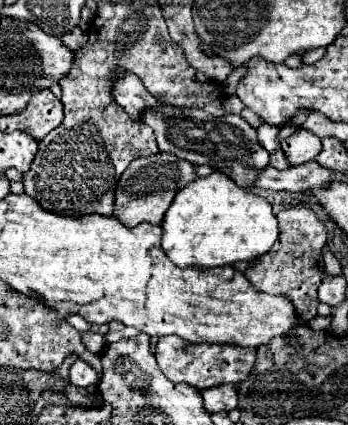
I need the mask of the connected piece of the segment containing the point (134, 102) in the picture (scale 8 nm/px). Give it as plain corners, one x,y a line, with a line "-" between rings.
126,72
118,78
118,82
114,84
114,100
130,114
132,120
142,122
142,112
146,112
146,108
156,108
158,100
146,92
144,84
138,80
138,76

